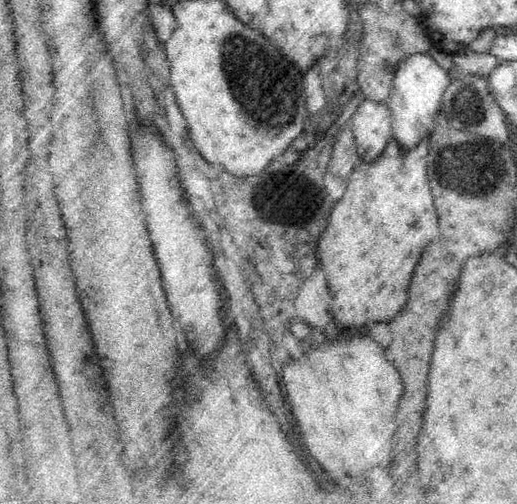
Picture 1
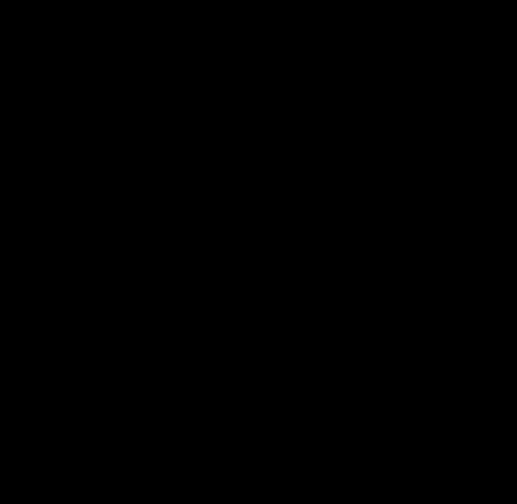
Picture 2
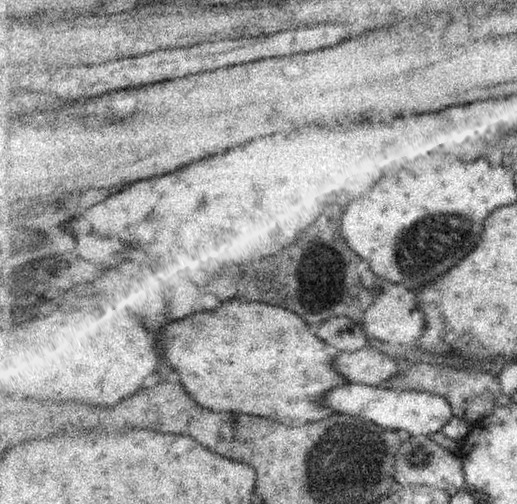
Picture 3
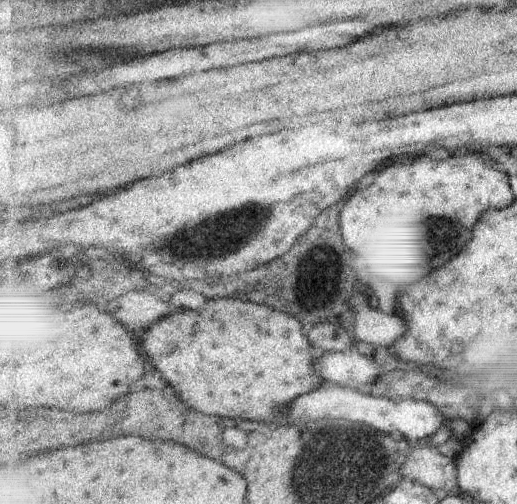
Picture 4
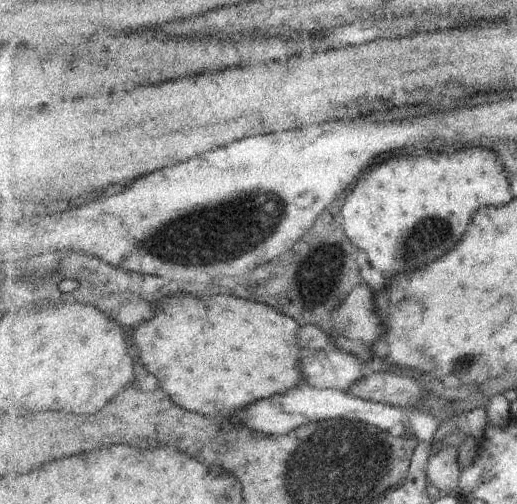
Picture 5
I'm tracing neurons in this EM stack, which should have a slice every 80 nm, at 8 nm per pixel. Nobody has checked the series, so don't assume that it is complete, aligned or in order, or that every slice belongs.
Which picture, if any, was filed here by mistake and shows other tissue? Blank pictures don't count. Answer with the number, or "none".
none

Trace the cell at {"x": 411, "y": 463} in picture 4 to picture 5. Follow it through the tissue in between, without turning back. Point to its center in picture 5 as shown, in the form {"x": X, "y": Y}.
{"x": 444, "y": 471}

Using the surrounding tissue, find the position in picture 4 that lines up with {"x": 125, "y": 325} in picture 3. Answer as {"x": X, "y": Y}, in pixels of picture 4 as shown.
{"x": 120, "y": 330}

